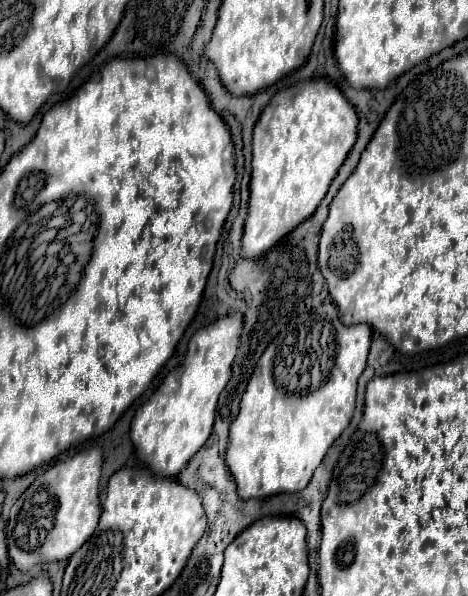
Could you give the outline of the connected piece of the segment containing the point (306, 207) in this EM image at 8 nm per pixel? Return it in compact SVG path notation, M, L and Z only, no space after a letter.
M325 78L299 80L277 92L253 128L253 172L243 256L257 258L307 220L357 140L357 112Z

